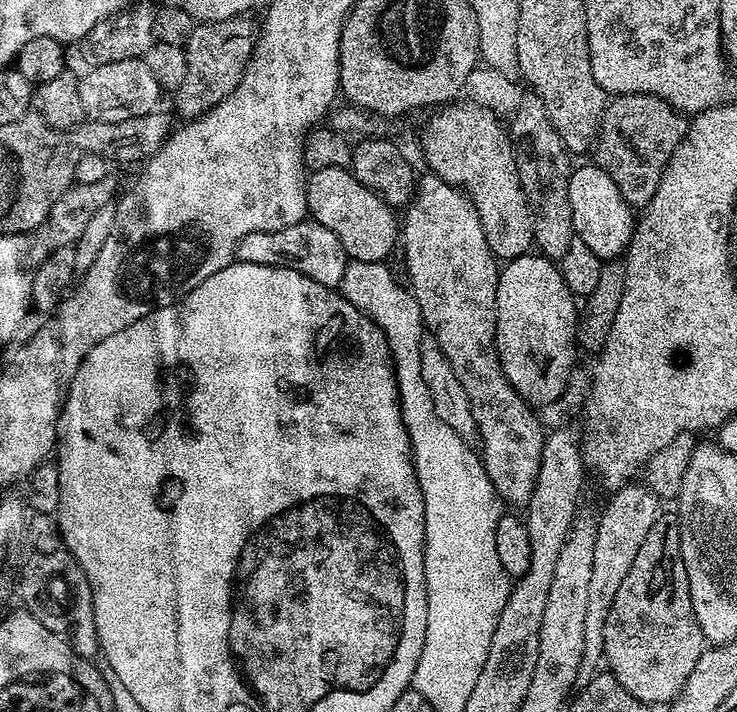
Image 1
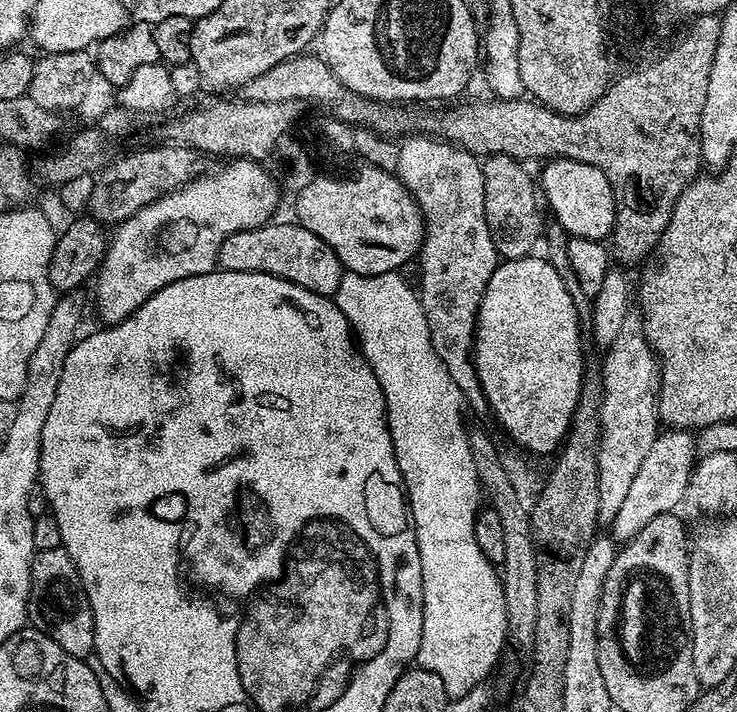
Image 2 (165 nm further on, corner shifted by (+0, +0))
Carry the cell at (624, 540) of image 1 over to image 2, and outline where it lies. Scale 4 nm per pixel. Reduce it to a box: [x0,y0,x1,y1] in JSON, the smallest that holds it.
[610,430,698,542]

